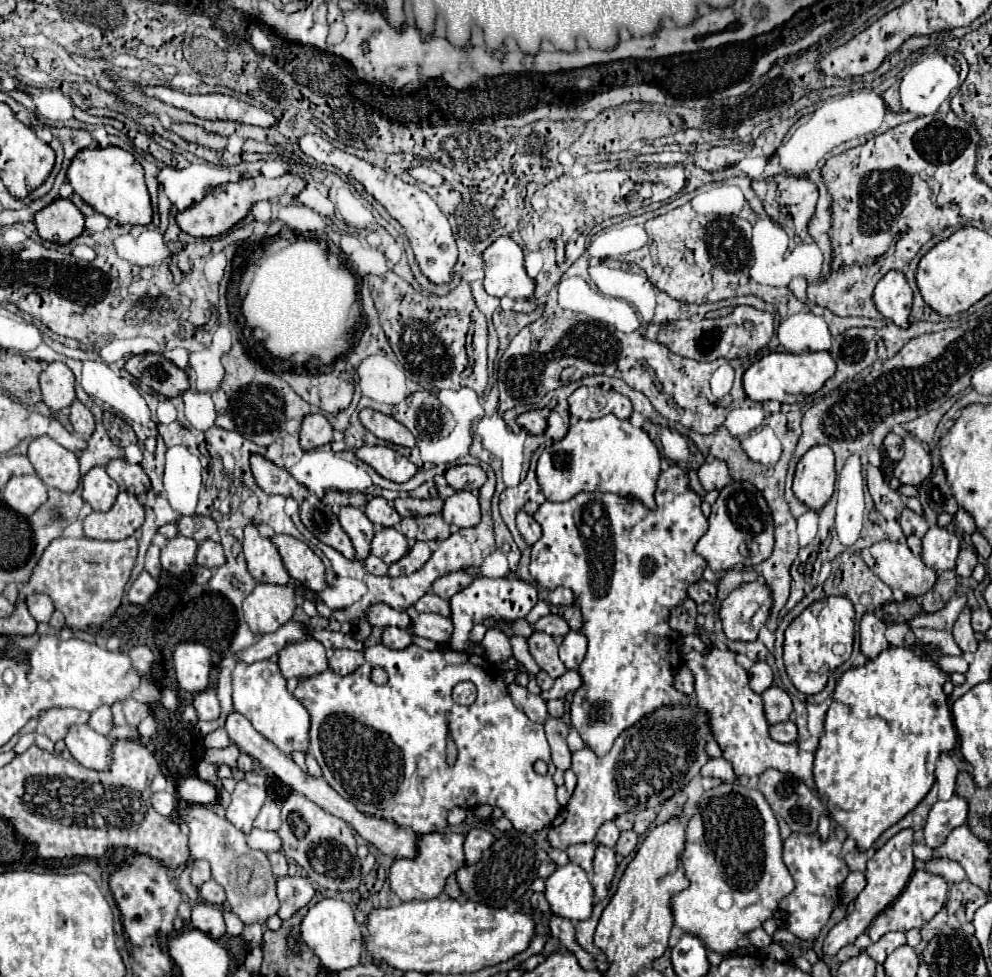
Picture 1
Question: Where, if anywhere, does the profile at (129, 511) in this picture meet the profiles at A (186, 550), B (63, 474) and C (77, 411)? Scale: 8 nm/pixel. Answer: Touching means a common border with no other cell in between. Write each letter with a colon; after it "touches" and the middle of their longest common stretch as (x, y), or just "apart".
A: apart
B: apart
C: apart

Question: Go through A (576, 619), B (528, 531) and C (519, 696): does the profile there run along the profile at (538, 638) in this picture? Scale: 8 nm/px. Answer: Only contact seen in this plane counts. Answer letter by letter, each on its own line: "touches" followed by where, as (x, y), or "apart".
A: apart
B: apart
C: apart

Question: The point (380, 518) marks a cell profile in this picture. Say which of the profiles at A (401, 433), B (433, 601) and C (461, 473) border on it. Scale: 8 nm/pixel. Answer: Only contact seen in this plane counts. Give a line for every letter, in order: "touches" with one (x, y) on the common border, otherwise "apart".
A: apart
B: apart
C: apart

